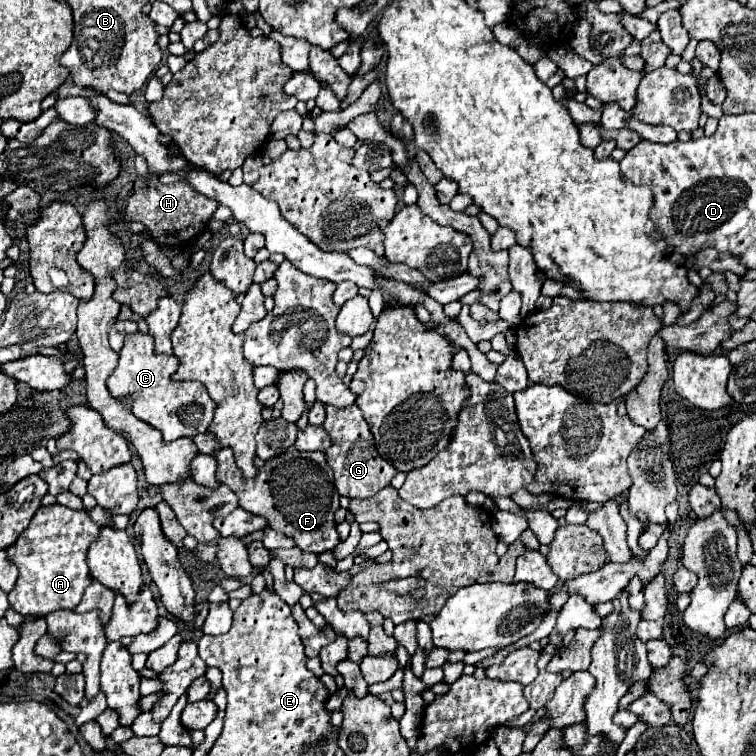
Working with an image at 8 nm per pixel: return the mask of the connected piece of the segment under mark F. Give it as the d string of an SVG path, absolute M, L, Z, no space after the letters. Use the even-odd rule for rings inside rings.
M292 446L284 454L268 460L256 478L244 478L242 470L234 464L230 448L224 448L218 452L218 480L238 496L238 504L244 510L266 518L270 528L290 536L300 550L322 554L334 550L340 542L334 522L340 496L334 488L332 468L322 452L298 452Z

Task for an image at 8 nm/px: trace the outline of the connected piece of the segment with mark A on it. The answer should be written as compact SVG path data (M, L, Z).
M54 504L54 506L48 506L48 508L40 508L36 512L36 516L32 518L30 526L22 532L18 540L6 550L8 552L8 558L10 562L14 562L18 566L18 582L16 582L16 588L8 594L8 600L12 604L12 608L16 612L20 612L22 616L38 616L38 618L44 618L48 616L50 612L56 612L56 610L74 610L84 594L84 590L90 586L92 582L92 576L90 576L90 568L86 564L86 552L90 548L90 544L94 540L98 540L100 536L100 526L92 522L92 518L88 516L86 510L78 512L78 510L70 510L66 506L60 506L60 504Z

